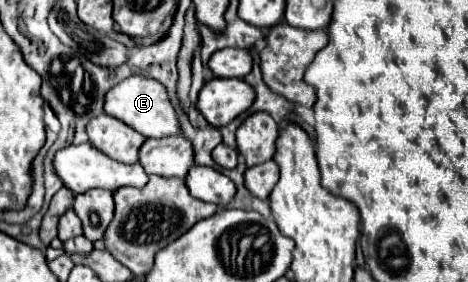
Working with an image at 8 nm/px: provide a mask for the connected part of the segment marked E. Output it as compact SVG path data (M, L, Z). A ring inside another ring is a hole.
M128 77L122 83L118 83L116 87L112 87L106 95L106 105L104 105L106 113L112 117L118 117L120 121L128 123L130 127L134 127L136 131L140 131L144 137L168 137L168 135L176 135L180 133L180 121L178 121L178 113L168 97L166 87L162 87L162 83L158 83L156 79L150 77Z

